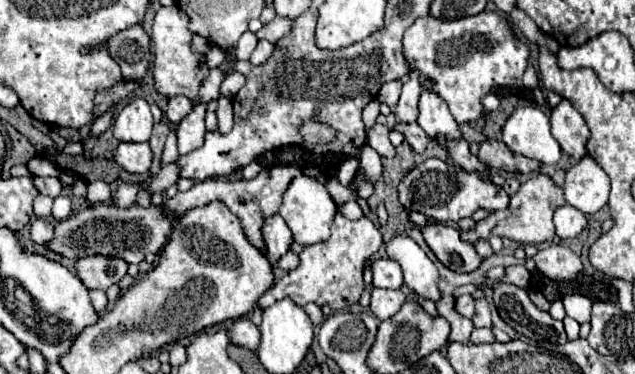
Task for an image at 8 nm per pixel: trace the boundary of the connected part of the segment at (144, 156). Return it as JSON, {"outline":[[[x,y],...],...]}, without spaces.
{"outline":[[[120,143],[114,153],[114,159],[128,173],[148,173],[154,153],[150,143]]]}

